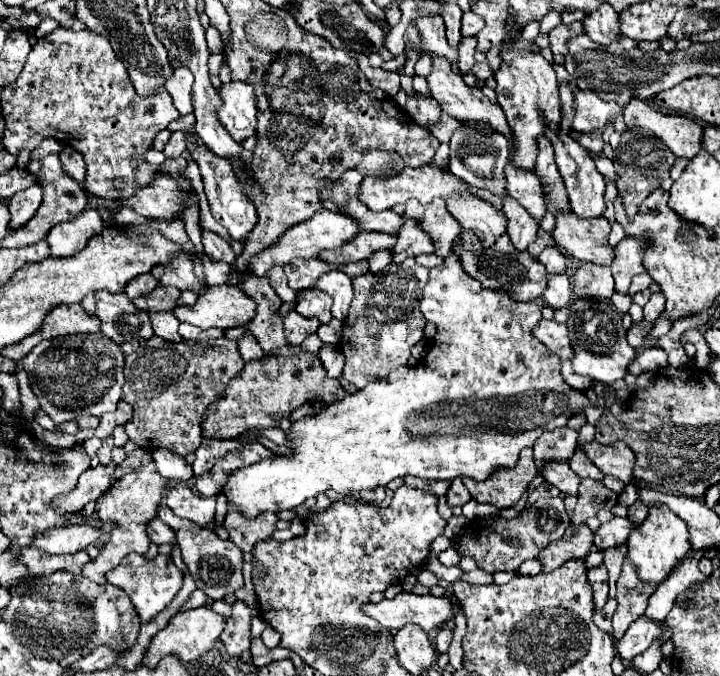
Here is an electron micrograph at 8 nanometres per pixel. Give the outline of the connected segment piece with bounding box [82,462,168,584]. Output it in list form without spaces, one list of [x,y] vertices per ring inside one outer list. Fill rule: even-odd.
[[[150,462],[144,468],[138,468],[134,472],[128,472],[126,476],[120,478],[120,482],[116,482],[112,486],[112,490],[108,490],[98,502],[96,502],[96,514],[100,516],[100,520],[104,522],[118,522],[118,528],[112,532],[110,542],[102,548],[102,552],[98,554],[98,558],[94,562],[88,562],[82,570],[82,574],[96,582],[96,584],[104,584],[106,578],[104,574],[112,568],[116,568],[120,564],[120,560],[124,556],[128,556],[130,552],[136,554],[144,554],[150,546],[150,538],[148,538],[148,522],[152,518],[156,518],[156,510],[164,498],[164,492],[168,488],[168,480],[162,478],[156,470],[156,464]]]

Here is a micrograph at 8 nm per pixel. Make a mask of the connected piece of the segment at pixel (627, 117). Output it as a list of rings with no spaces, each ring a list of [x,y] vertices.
[[[634,98],[624,108],[624,122],[628,130],[642,130],[660,138],[676,156],[692,158],[702,146],[702,126],[686,116],[664,114],[648,100]]]

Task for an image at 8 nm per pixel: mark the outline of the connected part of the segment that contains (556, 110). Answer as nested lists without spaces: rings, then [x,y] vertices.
[[[502,48],[500,60],[502,64],[494,76],[496,78],[494,90],[498,96],[498,104],[502,106],[506,120],[512,126],[512,134],[516,138],[516,152],[512,156],[512,162],[524,170],[532,170],[536,166],[536,138],[544,134],[540,110],[544,110],[544,116],[552,122],[552,126],[560,124],[560,98],[556,74],[552,64],[544,60],[540,52]]]

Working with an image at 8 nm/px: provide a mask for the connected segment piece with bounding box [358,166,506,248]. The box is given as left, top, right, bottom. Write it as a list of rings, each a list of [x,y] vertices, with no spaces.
[[[406,166],[400,174],[396,174],[396,178],[364,178],[358,194],[360,194],[360,202],[364,202],[374,212],[382,212],[396,204],[404,204],[410,198],[416,198],[422,204],[426,204],[428,200],[434,200],[434,198],[444,198],[450,214],[462,224],[462,228],[474,230],[474,234],[482,240],[482,244],[486,248],[492,246],[492,242],[506,230],[506,216],[502,210],[496,210],[482,198],[470,194],[466,190],[464,182],[460,178],[456,178],[450,170],[442,170],[436,166],[418,166],[418,168]]]

